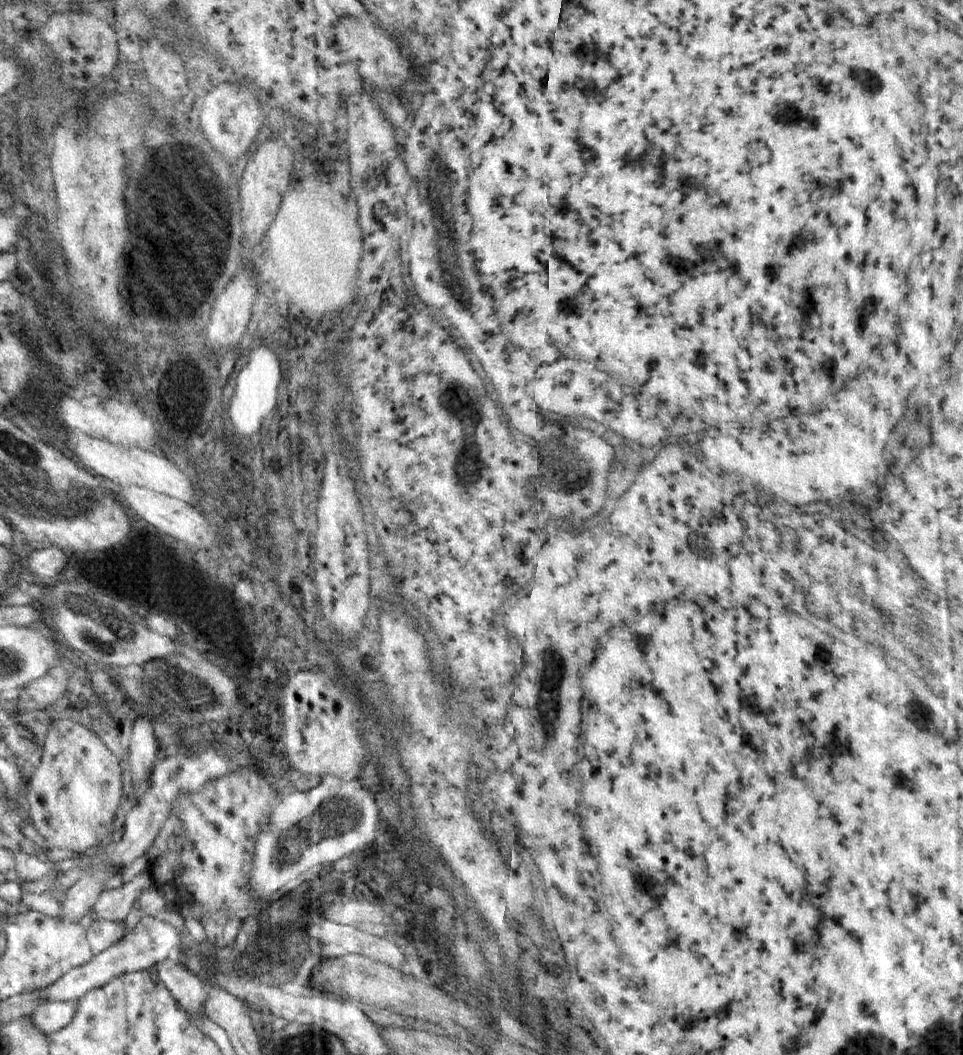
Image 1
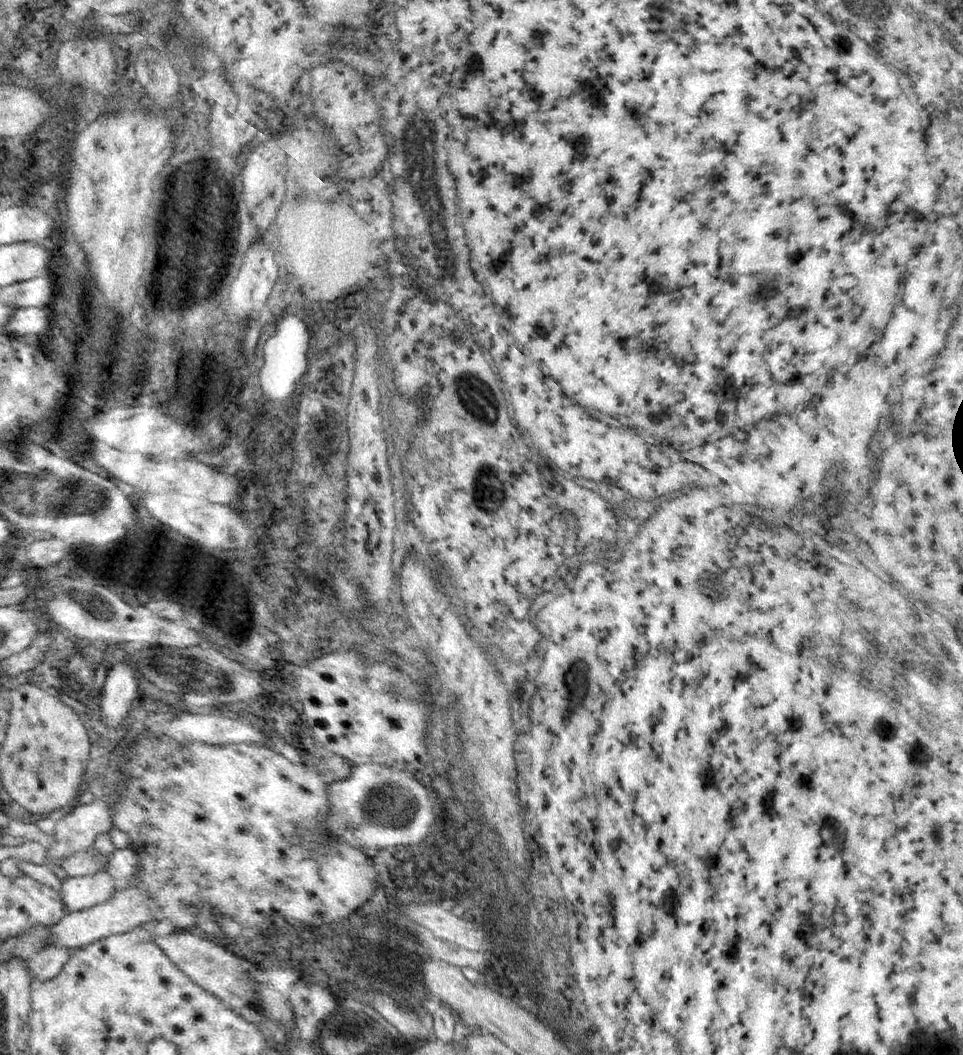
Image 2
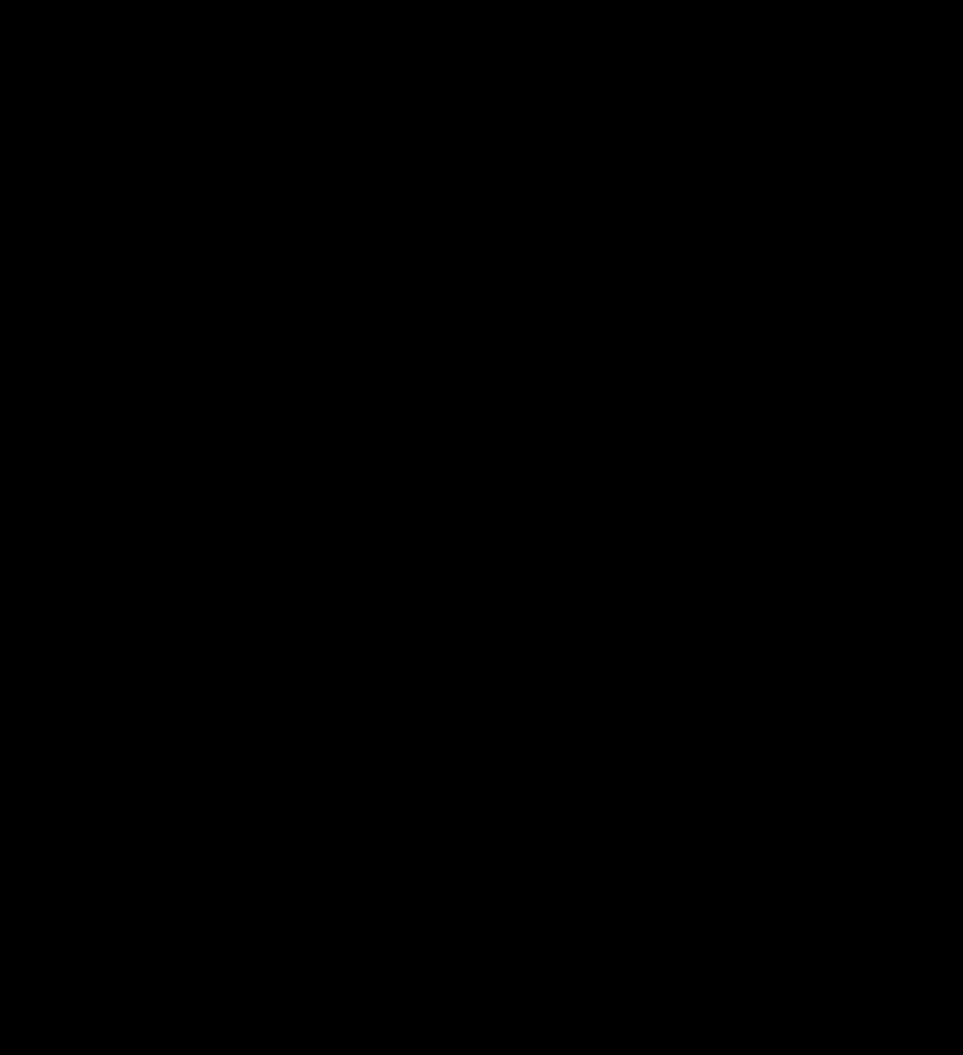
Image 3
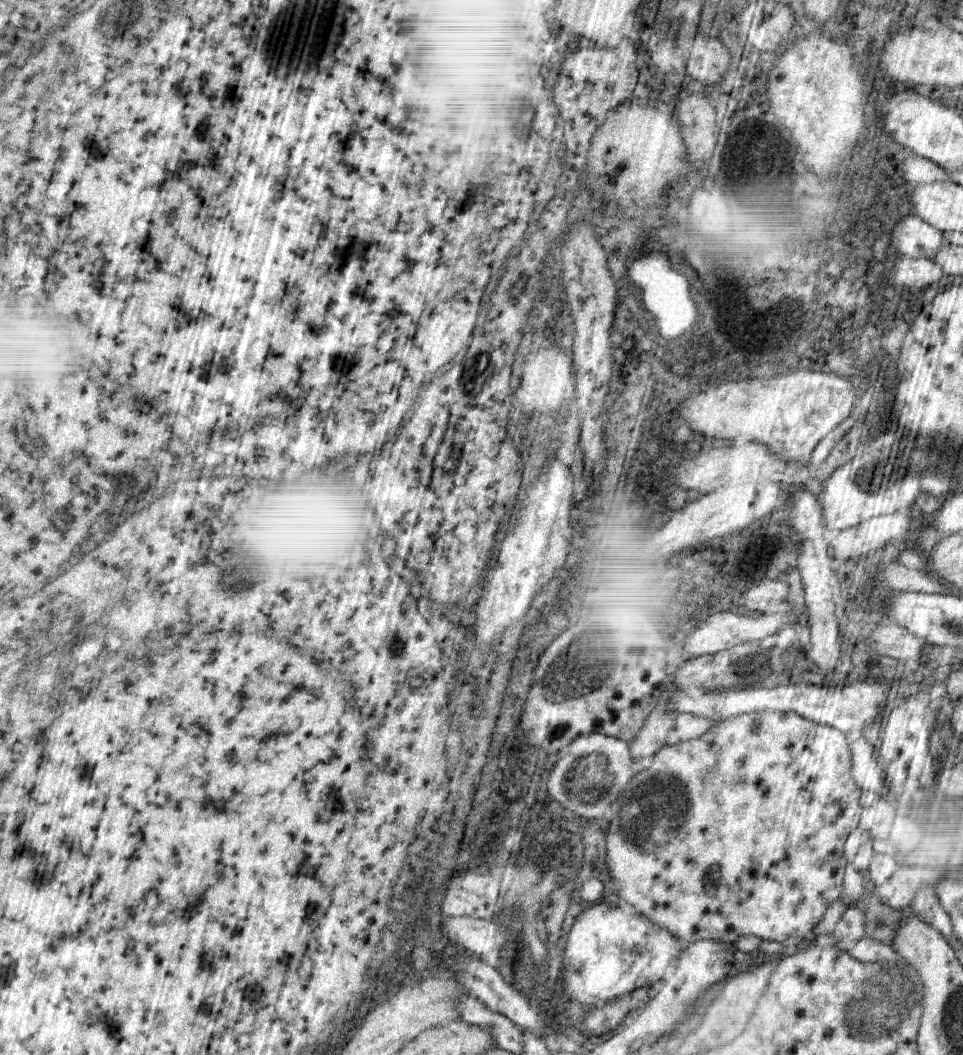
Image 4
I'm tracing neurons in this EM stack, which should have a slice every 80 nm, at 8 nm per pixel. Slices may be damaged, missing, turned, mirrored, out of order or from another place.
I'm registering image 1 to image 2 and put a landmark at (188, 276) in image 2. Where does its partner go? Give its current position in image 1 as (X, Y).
(180, 259)

